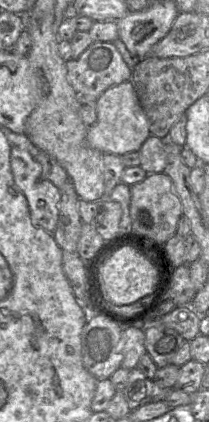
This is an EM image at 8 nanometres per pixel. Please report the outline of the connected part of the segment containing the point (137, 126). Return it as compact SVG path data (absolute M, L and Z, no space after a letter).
M125 81L110 87L97 99L97 120L88 127L86 141L90 147L101 153L122 156L129 152L139 152L150 135L148 119L134 85L131 81Z

